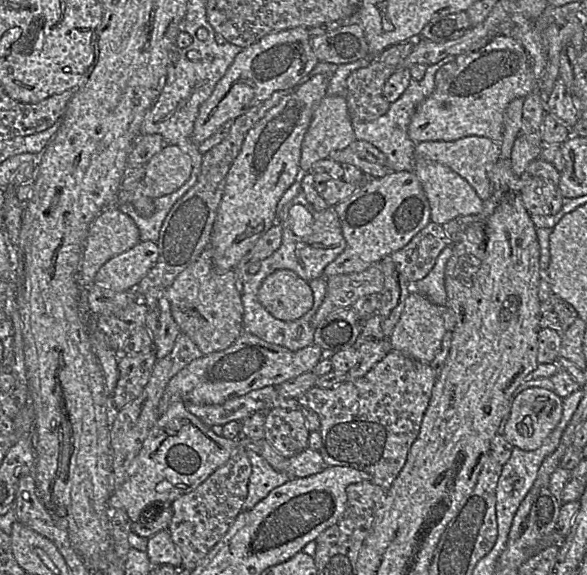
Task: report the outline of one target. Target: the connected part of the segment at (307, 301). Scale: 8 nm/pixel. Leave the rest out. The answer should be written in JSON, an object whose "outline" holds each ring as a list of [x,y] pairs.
{"outline":[[[279,269],[262,282],[258,299],[276,319],[293,321],[313,306],[312,289],[307,281],[288,269]]]}

